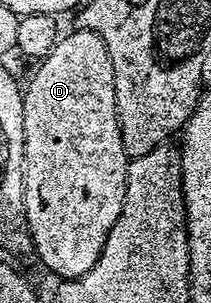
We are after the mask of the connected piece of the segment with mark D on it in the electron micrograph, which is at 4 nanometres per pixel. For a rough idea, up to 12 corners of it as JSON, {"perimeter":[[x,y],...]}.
{"perimeter":[[99,34],[23,88],[25,217],[61,280],[95,262],[130,156]]}

